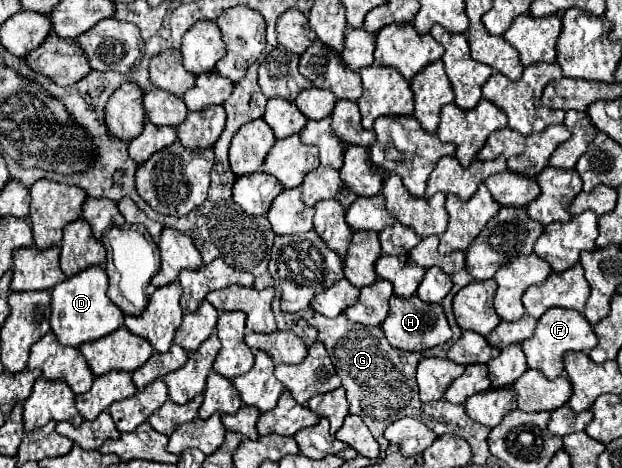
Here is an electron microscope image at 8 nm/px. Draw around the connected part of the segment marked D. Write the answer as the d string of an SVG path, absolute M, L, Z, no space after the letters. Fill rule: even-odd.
M90 266L72 278L56 284L52 288L52 332L58 336L62 346L80 346L90 340L98 340L102 336L112 334L120 326L124 326L124 312L108 298L106 294L108 278L104 266Z

